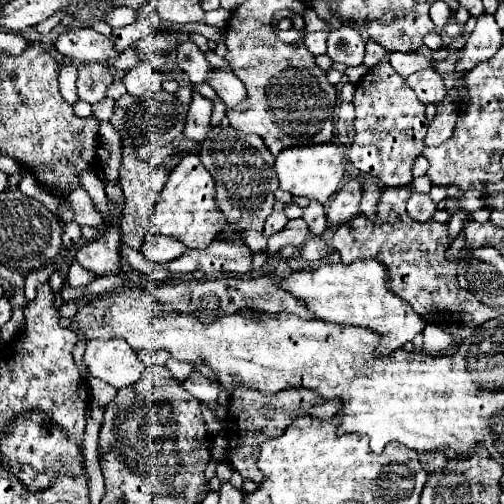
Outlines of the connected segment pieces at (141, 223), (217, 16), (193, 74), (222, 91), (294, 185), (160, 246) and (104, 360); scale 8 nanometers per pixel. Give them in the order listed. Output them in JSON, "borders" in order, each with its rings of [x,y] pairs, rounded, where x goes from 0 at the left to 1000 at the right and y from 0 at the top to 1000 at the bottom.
{"borders":[[[[266,300],[250,304],[242,312],[242,331],[238,331],[238,367],[246,379],[246,395],[250,407],[242,415],[242,435],[238,435],[238,454],[242,454],[242,478],[262,490],[262,494],[278,494],[286,470],[302,458],[302,415],[310,407],[310,395],[325,371],[333,355],[333,343],[325,331],[306,331],[298,335],[298,327],[290,319],[278,319]]],[[[429,18],[429,22],[413,22],[409,26],[409,48],[419,52],[433,52],[444,56],[452,48],[452,34],[456,26],[444,18]]],[[[385,81],[361,85],[349,97],[349,117],[353,117],[357,141],[365,141],[381,165],[405,165],[417,141],[417,125],[405,117],[405,105],[393,101]]],[[[421,133],[421,145],[413,149],[413,169],[433,185],[433,192],[452,212],[472,208],[472,200],[480,200],[480,192],[488,192],[488,177],[484,177],[480,161],[460,141],[444,141],[437,133]]],[[[647,284],[647,288],[607,288],[607,292],[583,292],[583,296],[563,296],[548,312],[544,327],[552,355],[556,355],[556,375],[571,379],[579,391],[611,391],[631,403],[647,403],[675,371],[683,355],[683,304],[671,288]]],[[[298,462],[278,498],[306,522],[337,522],[337,518],[361,510],[373,494],[369,494],[369,486],[345,478],[341,470]]],[[[183,673],[167,696],[167,724],[179,744],[218,760],[230,772],[266,764],[286,724],[270,708],[266,692],[242,673]]]]}

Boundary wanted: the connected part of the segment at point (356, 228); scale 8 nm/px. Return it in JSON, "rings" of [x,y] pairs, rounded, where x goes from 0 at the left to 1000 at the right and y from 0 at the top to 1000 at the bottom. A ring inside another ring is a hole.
{"rings":[[[806,367],[806,375],[762,375],[758,395],[754,395],[754,419],[750,419],[750,435],[738,442],[734,435],[710,427],[702,431],[690,446],[675,446],[663,458],[663,490],[671,494],[671,502],[679,506],[679,522],[698,522],[706,514],[746,514],[754,518],[766,538],[770,538],[768,569],[790,589],[798,589],[802,597],[810,597],[825,621],[833,621],[837,629],[865,637],[865,641],[917,641],[929,649],[948,649],[960,637],[984,629],[984,613],[972,613],[964,605],[956,605],[944,589],[937,589],[933,609],[917,605],[917,593],[909,589],[909,562],[905,562],[905,522],[909,510],[889,514],[885,510],[885,494],[893,494],[897,474],[889,466],[889,446],[869,442],[869,438],[849,438],[849,442],[829,442],[821,438],[810,423],[806,423],[806,399],[813,391],[813,371]]]}

